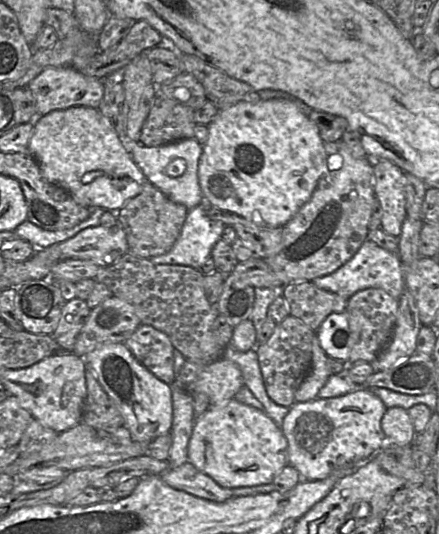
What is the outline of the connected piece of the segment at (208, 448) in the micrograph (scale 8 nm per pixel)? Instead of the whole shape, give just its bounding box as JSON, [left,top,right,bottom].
[188,399,289,488]

